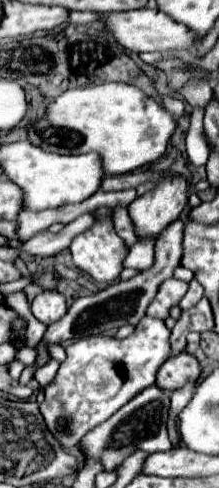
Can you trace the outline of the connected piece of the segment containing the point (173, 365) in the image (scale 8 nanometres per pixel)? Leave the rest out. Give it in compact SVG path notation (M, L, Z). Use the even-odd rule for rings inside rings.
M179 353L175 359L169 359L157 371L157 385L165 391L175 391L185 387L185 383L193 383L201 377L201 363L189 355Z

